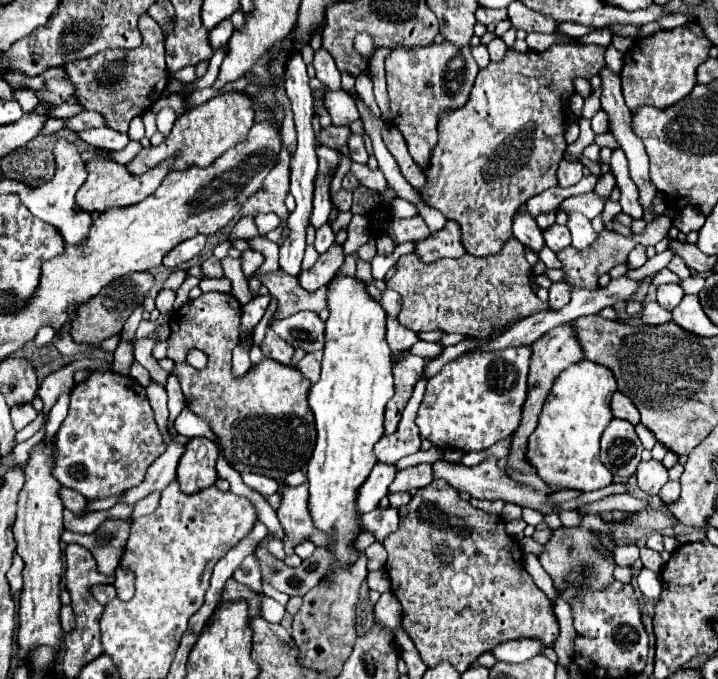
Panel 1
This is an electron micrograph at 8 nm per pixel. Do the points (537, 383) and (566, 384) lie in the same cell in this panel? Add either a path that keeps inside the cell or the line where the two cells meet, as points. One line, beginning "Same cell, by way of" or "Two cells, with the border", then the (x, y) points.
Two cells, with the border (530, 437), (532, 432), (538, 427), (540, 412), (554, 385), (554, 380), (557, 380), (558, 376), (566, 368), (570, 368), (570, 366), (584, 359)

